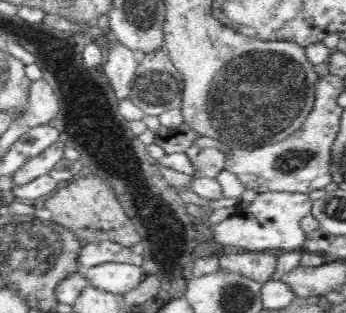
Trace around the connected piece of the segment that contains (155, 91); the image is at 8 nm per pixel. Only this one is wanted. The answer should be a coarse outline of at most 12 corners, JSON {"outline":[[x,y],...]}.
{"outline":[[165,47],[132,51],[129,99],[145,114],[181,108],[183,75]]}

